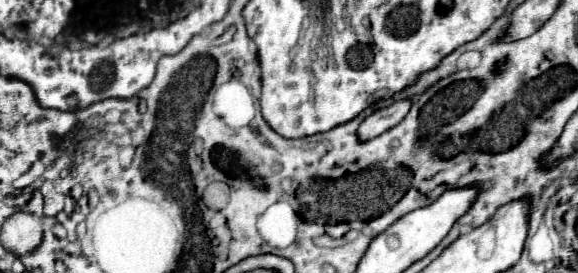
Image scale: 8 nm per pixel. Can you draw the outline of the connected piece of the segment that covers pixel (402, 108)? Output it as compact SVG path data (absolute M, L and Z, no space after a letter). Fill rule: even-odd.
M403 99L403 101L393 103L391 107L385 107L385 109L375 111L371 117L367 117L367 119L359 125L359 129L357 129L357 139L363 143L363 141L369 141L369 139L385 133L387 129L395 127L395 125L407 115L409 109L411 109L411 101L409 101L409 99Z

